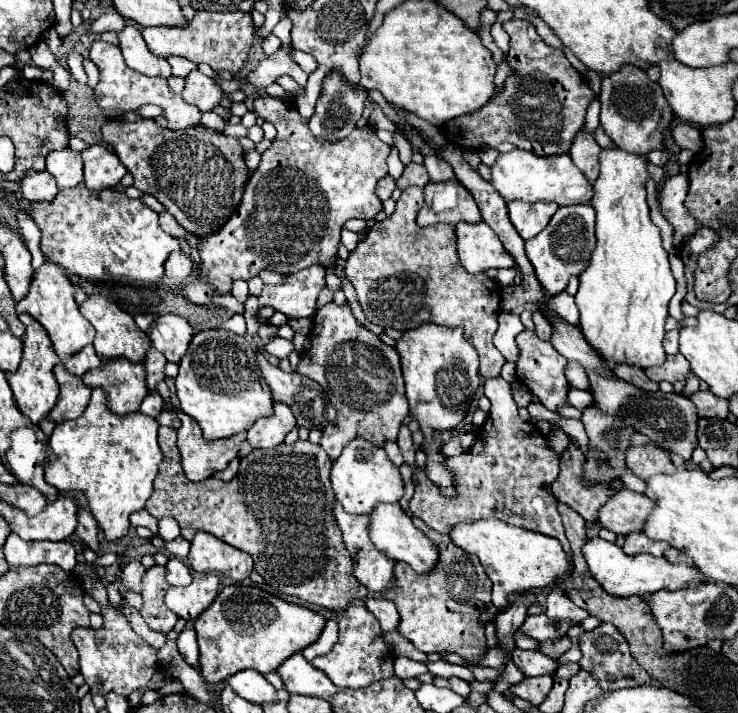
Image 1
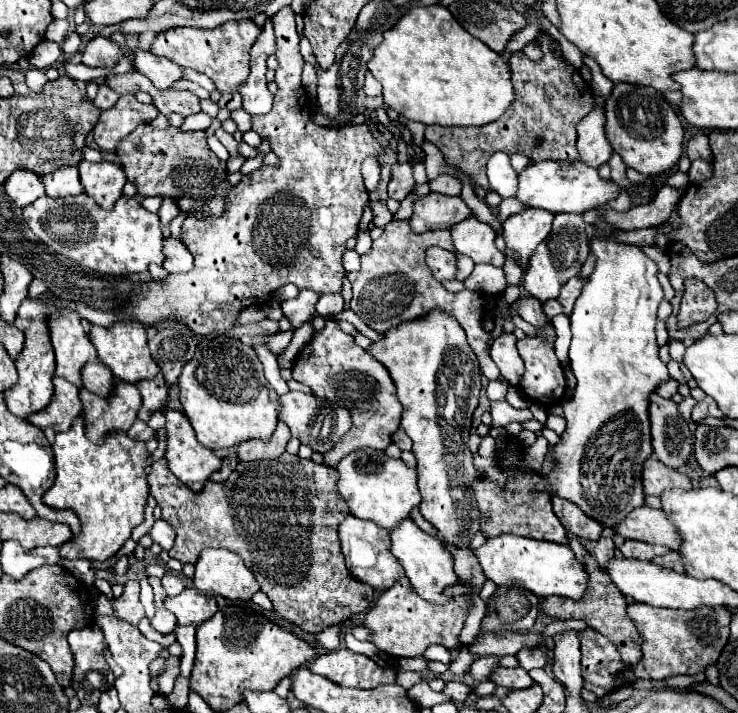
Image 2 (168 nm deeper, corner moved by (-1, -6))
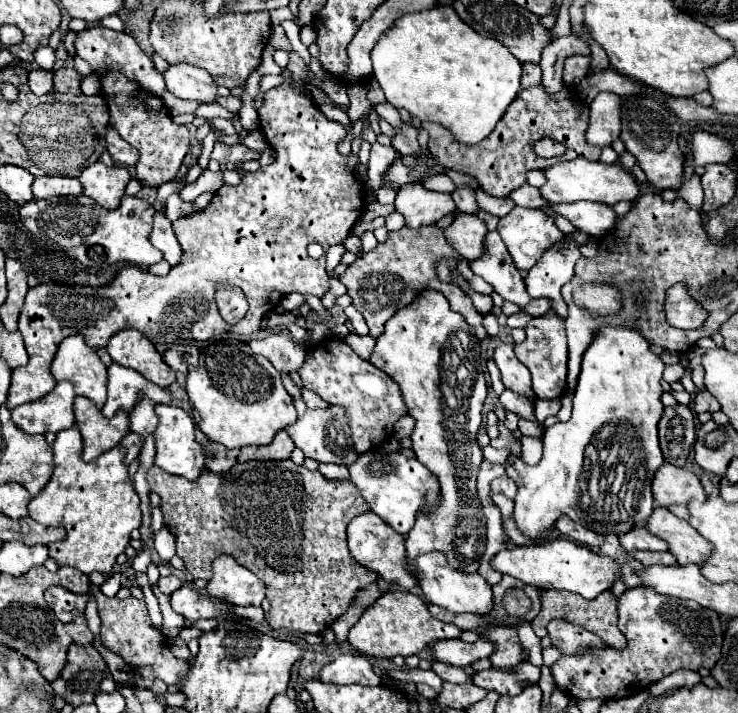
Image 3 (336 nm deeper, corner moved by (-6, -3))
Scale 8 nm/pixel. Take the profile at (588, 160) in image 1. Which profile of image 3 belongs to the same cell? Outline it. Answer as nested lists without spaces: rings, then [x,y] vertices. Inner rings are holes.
[[[601,91],[591,103],[591,117],[587,127],[587,143],[595,147],[611,145],[621,131],[621,97],[611,91]]]

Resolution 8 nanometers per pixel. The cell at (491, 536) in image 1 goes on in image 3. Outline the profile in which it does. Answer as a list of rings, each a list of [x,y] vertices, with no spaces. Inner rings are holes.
[[[561,537],[539,545],[503,549],[491,559],[491,567],[503,575],[521,579],[527,585],[537,585],[539,589],[563,589],[577,593],[585,599],[595,599],[605,589],[611,589],[611,585],[619,579],[619,565],[613,559],[597,555],[583,545]]]

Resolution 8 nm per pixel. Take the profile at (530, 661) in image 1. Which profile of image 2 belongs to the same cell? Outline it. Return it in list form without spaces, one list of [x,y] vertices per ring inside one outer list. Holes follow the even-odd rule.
[[[520,666],[516,668],[498,668],[496,676],[492,676],[492,682],[504,688],[514,688],[514,690],[522,690],[522,688],[530,688],[534,682],[530,680],[530,674],[526,670],[522,670]]]

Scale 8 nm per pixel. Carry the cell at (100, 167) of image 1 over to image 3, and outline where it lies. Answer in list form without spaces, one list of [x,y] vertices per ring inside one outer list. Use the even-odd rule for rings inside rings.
[[[95,161],[87,169],[83,169],[83,173],[79,177],[79,181],[85,189],[85,195],[95,199],[105,209],[119,207],[129,179],[131,179],[131,175],[129,175],[127,167],[123,167],[123,165],[107,167],[101,161]]]

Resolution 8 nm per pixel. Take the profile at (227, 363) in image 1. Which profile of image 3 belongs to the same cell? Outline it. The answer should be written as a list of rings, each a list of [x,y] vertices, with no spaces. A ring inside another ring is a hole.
[[[221,339],[209,343],[195,367],[187,373],[187,395],[197,427],[209,441],[221,443],[227,449],[245,445],[267,445],[279,429],[297,419],[291,395],[281,383],[281,373],[267,361],[255,355],[247,343],[237,339]]]

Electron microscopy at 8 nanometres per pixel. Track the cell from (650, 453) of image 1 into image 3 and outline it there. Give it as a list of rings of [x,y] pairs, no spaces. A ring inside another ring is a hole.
[[[663,463],[653,477],[653,497],[659,507],[669,507],[673,503],[685,505],[689,499],[705,501],[705,491],[697,475]]]

